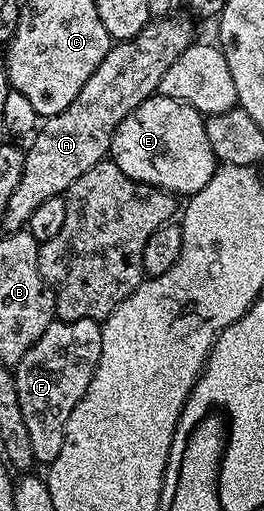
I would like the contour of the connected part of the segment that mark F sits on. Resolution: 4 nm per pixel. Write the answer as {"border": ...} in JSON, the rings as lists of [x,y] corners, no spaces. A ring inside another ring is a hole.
{"border":[[[54,319],[53,324],[43,330],[40,338],[16,364],[19,407],[38,465],[48,466],[59,458],[67,418],[71,418],[71,410],[75,410],[79,398],[83,398],[87,386],[91,386],[102,350],[103,338],[98,321]]]}

